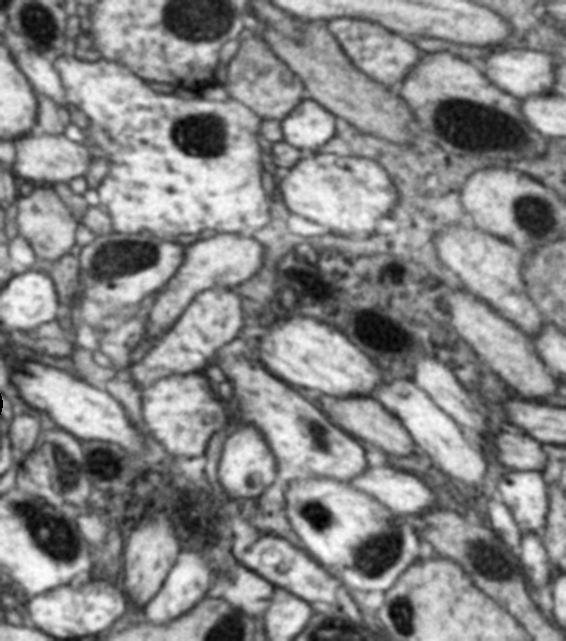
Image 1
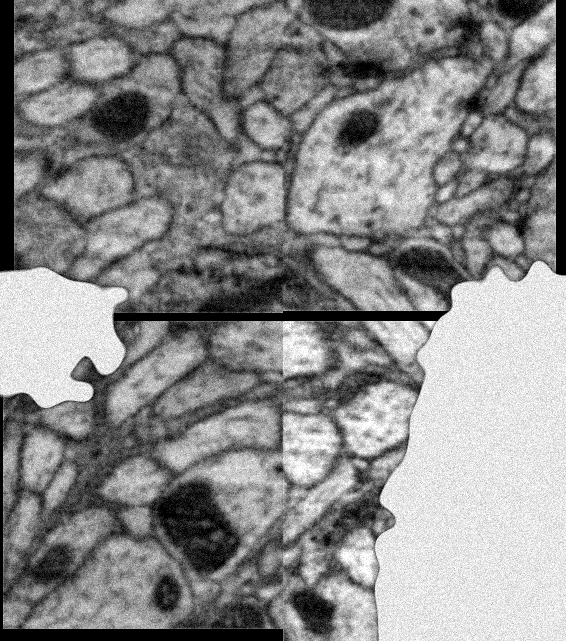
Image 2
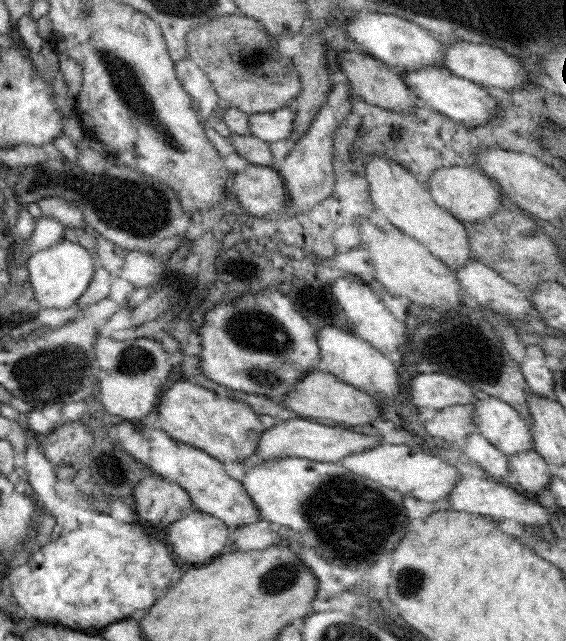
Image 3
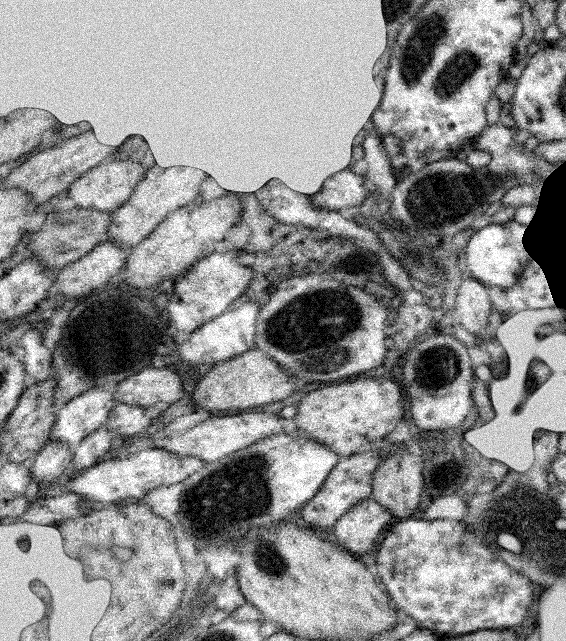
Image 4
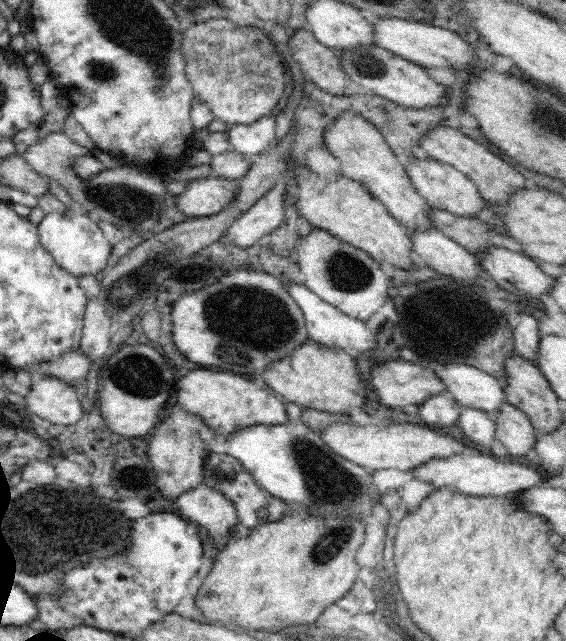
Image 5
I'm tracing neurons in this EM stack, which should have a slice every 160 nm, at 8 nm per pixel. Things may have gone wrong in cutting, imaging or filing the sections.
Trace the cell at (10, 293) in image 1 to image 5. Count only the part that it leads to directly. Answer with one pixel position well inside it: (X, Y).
(75, 242)

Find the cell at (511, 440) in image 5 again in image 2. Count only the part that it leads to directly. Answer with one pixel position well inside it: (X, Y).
(24, 519)

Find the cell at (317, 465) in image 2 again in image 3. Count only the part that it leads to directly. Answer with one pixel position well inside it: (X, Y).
(294, 438)

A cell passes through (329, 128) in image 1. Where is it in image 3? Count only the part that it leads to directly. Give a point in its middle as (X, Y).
(277, 127)

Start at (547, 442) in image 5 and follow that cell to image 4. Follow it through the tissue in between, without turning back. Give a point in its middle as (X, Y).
(12, 482)

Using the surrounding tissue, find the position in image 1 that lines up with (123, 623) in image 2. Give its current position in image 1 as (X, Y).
(442, 628)

